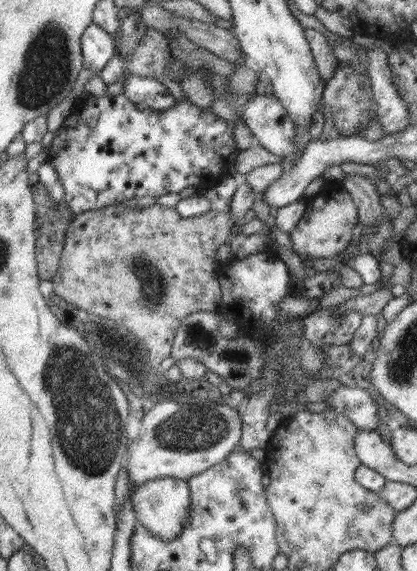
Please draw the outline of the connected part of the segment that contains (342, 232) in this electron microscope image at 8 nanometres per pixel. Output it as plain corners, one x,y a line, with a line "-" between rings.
344,186
339,191
333,191
333,195
329,195
326,208
317,209
317,223
313,223
315,221
313,207
311,207
311,219
307,213
302,216
303,221
299,220
295,229
290,233
292,249
301,258
306,254
311,258
321,258
326,262
334,260
338,253
341,253
351,243
353,228
359,220
358,209
354,207
353,200

